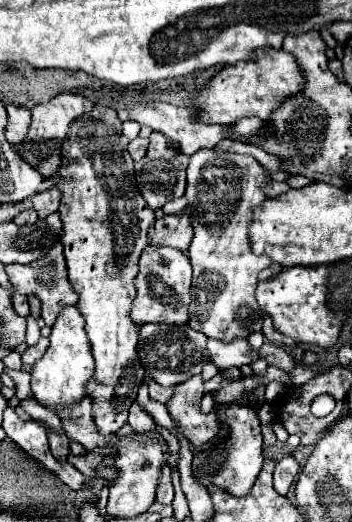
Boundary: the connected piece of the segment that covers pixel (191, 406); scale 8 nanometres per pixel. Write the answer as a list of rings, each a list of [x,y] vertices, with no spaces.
[[[194,375],[184,383],[176,385],[176,393],[172,401],[166,405],[174,423],[180,431],[192,441],[192,445],[202,445],[204,441],[216,437],[220,425],[214,413],[200,413],[200,397],[202,397],[202,377]]]

